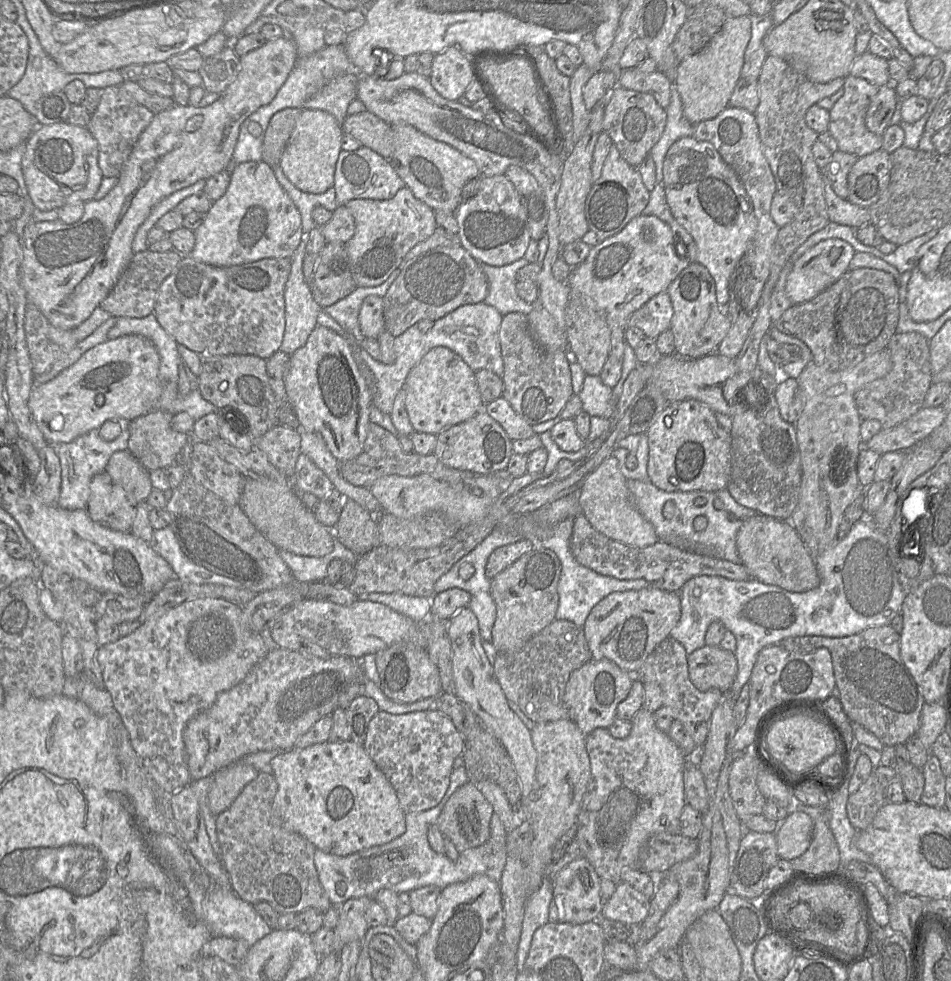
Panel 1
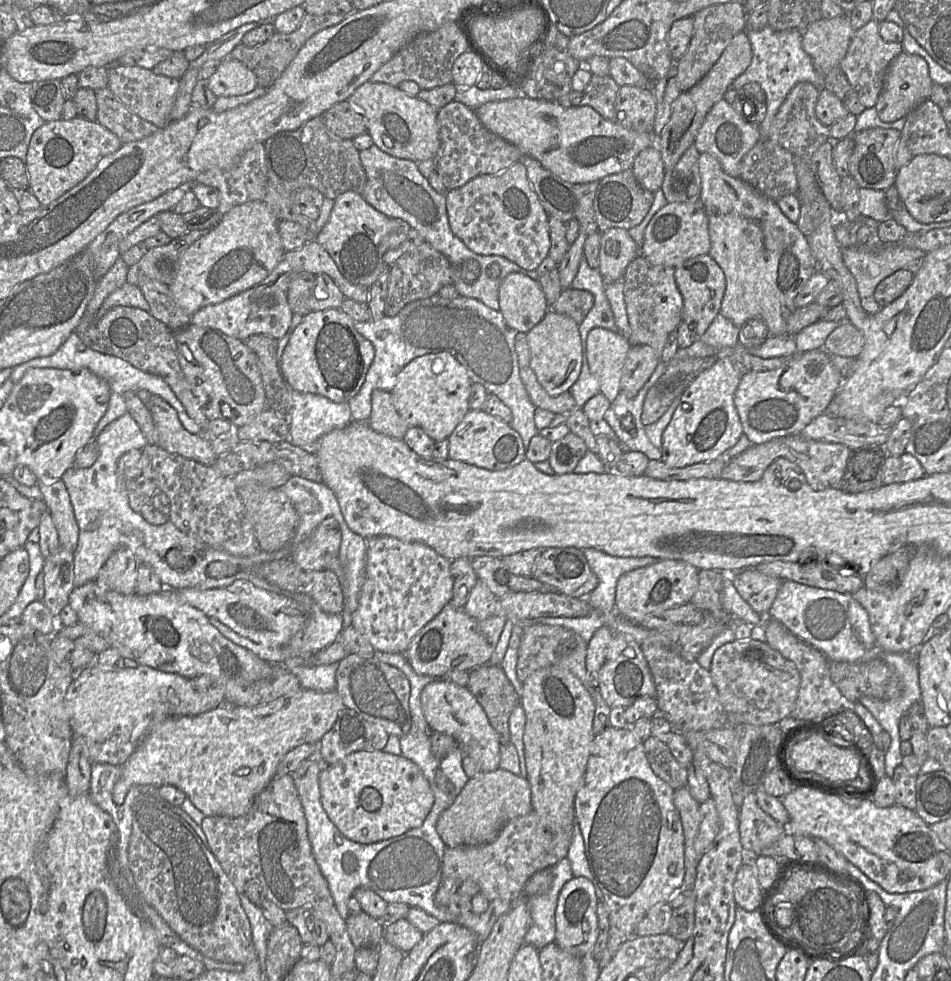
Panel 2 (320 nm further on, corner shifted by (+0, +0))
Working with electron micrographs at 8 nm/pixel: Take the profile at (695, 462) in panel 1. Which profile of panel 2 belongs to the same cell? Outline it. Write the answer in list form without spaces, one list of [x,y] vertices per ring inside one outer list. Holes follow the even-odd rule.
[[[719,357],[707,370],[703,371],[680,396],[680,404],[662,434],[661,461],[671,468],[683,468],[689,465],[717,459],[726,450],[733,447],[743,434],[743,428],[734,405],[734,393],[740,383],[743,371],[729,357]]]

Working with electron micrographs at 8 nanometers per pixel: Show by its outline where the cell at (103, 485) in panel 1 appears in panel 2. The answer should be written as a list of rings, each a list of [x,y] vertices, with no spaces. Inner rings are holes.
[[[126,548],[116,550],[101,568],[96,582],[124,595],[135,593],[137,561]]]

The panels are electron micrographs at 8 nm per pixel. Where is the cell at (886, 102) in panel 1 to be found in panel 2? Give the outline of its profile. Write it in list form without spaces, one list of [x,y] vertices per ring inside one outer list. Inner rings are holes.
[[[902,51],[891,61],[886,71],[883,87],[875,105],[880,119],[884,122],[893,122],[906,117],[930,98],[932,85],[926,60],[919,55]]]

